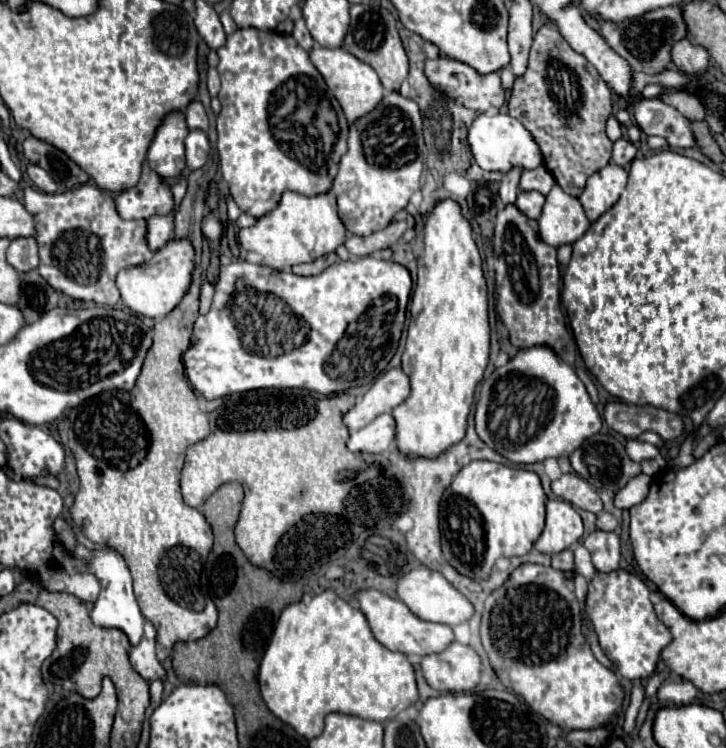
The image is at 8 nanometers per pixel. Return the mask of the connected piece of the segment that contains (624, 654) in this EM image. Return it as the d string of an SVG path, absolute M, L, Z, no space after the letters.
M623 569L607 575L607 587L601 585L601 589L597 589L589 583L583 615L593 625L603 653L613 661L619 675L625 679L649 677L655 671L661 649L671 641L669 629L655 615L644 579Z

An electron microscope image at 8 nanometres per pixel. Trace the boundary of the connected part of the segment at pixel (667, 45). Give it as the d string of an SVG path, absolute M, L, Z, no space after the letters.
M669 5L655 11L649 11L637 19L629 19L623 23L605 23L601 21L601 35L621 55L633 71L643 71L649 75L661 73L671 63L671 49L673 43L687 37L687 27L683 19L683 7L681 5Z

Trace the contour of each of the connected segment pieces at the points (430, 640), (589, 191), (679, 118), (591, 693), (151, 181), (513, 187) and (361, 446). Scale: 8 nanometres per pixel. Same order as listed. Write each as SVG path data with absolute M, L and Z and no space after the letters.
M359 589L359 591L355 591L355 599L359 603L359 609L363 611L363 615L369 621L373 637L391 651L399 651L399 653L405 653L405 655L413 653L413 655L423 657L423 655L429 655L429 653L443 651L453 641L453 631L451 631L449 625L423 621L417 615L413 615L403 601L389 597L381 591L377 591L377 589Z
M615 163L605 165L601 171L589 177L585 191L579 195L579 203L585 209L587 219L597 221L623 193L627 183L627 171Z
M639 97L633 103L635 123L645 135L665 137L671 147L693 147L695 139L687 127L687 119L671 105L665 105L661 99L643 99Z
M525 563L521 567L517 567L511 577L505 581L505 585L497 591L493 591L489 595L489 599L485 601L485 611L483 611L483 619L481 619L481 641L483 641L483 649L491 661L491 667L495 671L495 675L499 677L499 681L513 693L517 693L519 697L525 699L525 703L537 711L539 715L543 715L549 723L553 725L559 725L563 729L595 729L595 727L601 727L605 723L611 721L613 715L619 713L621 709L621 701L623 701L623 689L621 689L621 683L617 679L617 675L613 671L609 671L607 667L603 667L591 653L591 647L583 635L583 625L581 625L581 605L573 593L573 579L571 575L563 573L563 571L555 571L553 567L543 567L543 565L531 565L531 563Z
M145 161L139 183L115 197L117 213L123 219L149 219L153 215L169 215L177 209L171 187Z
M513 167L511 171L503 173L503 179L499 183L499 195L503 203L515 203L517 189L519 189L519 177L521 177L521 167Z
M389 413L379 415L367 427L349 435L347 447L355 453L381 453L395 439L395 421Z

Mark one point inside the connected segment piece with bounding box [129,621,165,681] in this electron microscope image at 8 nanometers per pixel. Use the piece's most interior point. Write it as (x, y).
(143, 659)

